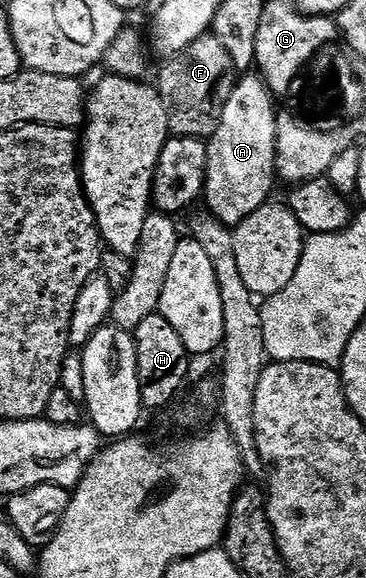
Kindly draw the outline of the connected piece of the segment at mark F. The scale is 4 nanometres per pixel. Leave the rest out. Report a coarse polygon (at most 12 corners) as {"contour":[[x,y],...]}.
{"contour":[[210,34],[170,57],[157,87],[171,136],[207,140],[237,83]]}

